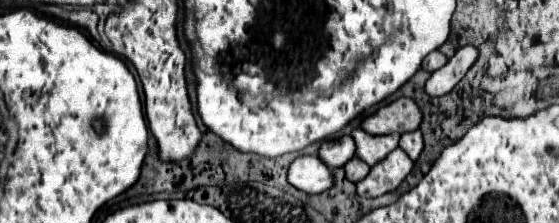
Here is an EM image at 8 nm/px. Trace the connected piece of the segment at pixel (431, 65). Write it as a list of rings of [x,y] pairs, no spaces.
[[[434,50],[434,52],[430,52],[430,54],[426,56],[426,60],[422,60],[422,68],[424,68],[426,72],[434,72],[434,70],[442,68],[446,62],[448,62],[448,58],[446,58],[442,52]]]

